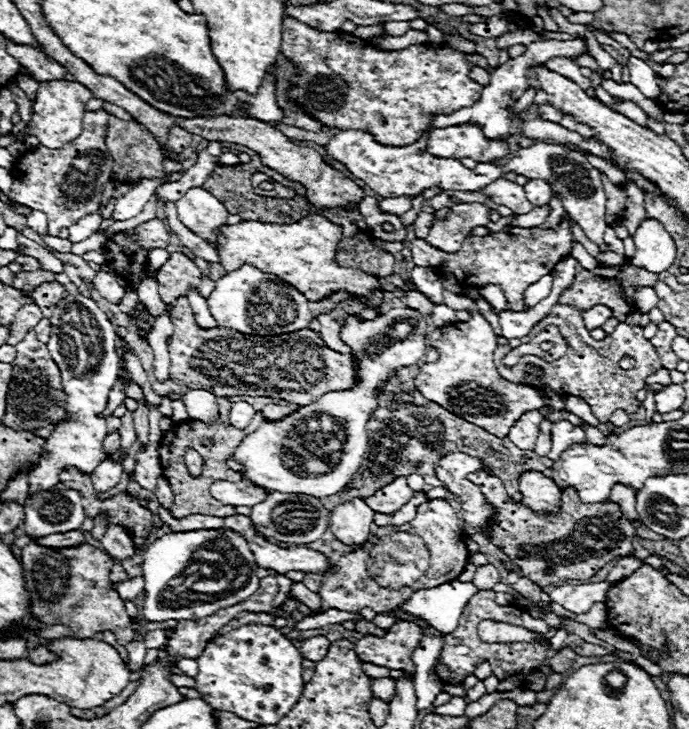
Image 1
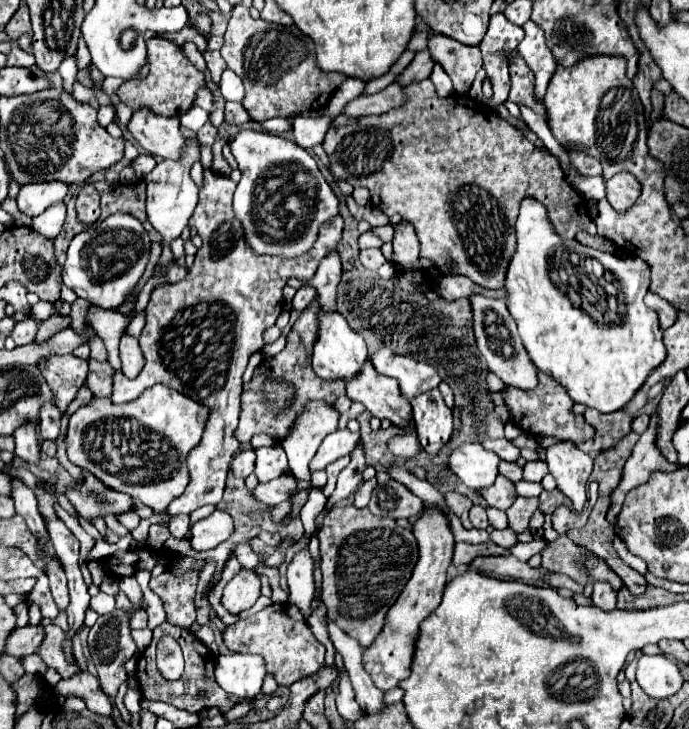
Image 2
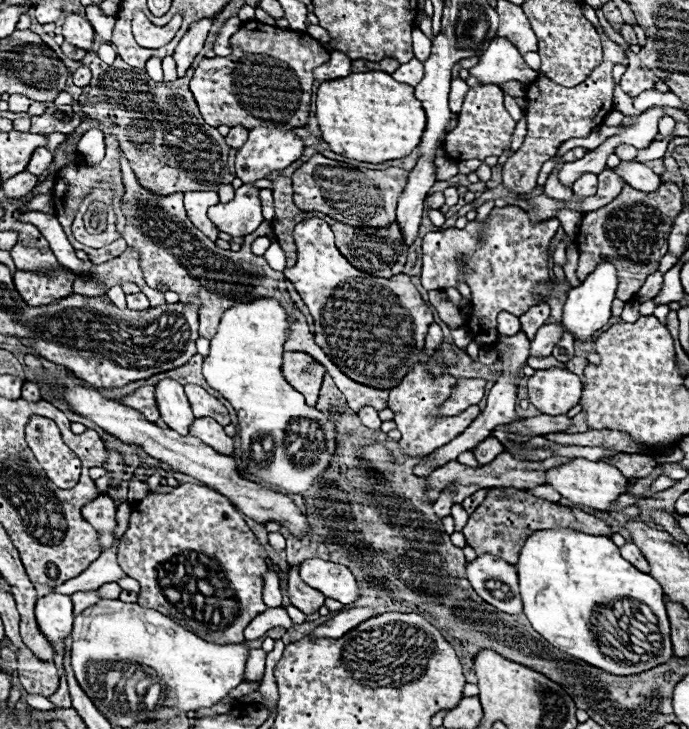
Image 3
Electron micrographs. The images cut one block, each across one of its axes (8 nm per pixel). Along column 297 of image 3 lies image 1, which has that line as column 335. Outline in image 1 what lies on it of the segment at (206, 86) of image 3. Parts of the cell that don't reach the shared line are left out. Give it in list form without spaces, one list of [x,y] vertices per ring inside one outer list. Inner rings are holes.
[[[286,16],[282,24],[282,56],[296,70],[290,80],[288,98],[328,128],[360,128],[364,132],[372,132],[374,140],[378,140],[380,144],[408,146],[416,142],[424,132],[428,132],[432,116],[452,114],[460,108],[474,106],[480,100],[482,86],[468,76],[472,64],[464,60],[458,50],[444,46],[436,52],[430,44],[414,44],[402,50],[386,52],[376,50],[370,44],[366,46],[366,42],[356,36],[352,36],[352,40],[346,40],[342,32],[320,32],[304,22],[298,22],[292,16]]]

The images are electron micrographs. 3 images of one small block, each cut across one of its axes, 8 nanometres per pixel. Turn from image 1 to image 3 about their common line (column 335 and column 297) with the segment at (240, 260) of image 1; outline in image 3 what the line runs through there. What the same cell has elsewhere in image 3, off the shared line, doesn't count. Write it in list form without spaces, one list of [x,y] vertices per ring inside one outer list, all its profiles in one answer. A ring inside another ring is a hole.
[[[308,218],[296,224],[294,242],[298,262],[294,268],[284,270],[284,276],[294,284],[314,318],[316,344],[352,380],[358,380],[366,386],[390,390],[394,384],[398,384],[398,380],[402,380],[402,376],[406,376],[414,368],[416,362],[420,362],[424,338],[432,322],[432,312],[422,300],[416,286],[412,284],[410,276],[396,274],[392,278],[376,278],[366,272],[360,272],[338,252],[330,226],[320,218]]]

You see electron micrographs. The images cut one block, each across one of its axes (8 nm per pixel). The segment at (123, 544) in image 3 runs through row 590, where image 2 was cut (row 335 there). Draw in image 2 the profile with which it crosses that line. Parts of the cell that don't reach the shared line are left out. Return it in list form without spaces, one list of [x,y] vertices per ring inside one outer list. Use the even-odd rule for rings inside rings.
[[[204,170],[204,184],[200,188],[200,202],[190,218],[190,228],[196,228],[202,238],[202,248],[196,252],[196,262],[186,278],[176,284],[162,284],[152,292],[146,306],[146,326],[140,334],[140,348],[146,356],[146,366],[138,378],[121,378],[115,371],[112,404],[136,400],[146,388],[164,384],[192,400],[210,408],[210,418],[202,442],[188,454],[190,484],[182,496],[168,506],[170,516],[194,512],[204,504],[218,504],[222,500],[226,474],[240,442],[234,438],[240,414],[242,374],[248,358],[264,348],[262,334],[274,326],[284,308],[282,288],[290,276],[302,282],[310,280],[320,260],[338,246],[342,236],[342,218],[334,216],[330,224],[322,226],[318,240],[306,256],[280,258],[254,254],[246,244],[244,228],[232,210],[232,194],[236,184],[212,170]]]

